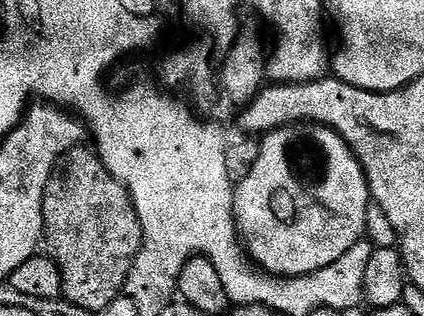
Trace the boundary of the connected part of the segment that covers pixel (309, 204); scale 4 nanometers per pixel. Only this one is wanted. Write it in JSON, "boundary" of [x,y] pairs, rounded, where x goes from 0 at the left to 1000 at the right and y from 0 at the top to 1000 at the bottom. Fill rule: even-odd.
{"boundary":[[[705,386],[675,392],[665,405],[653,405],[649,418],[630,418],[616,434],[613,500],[604,500],[604,525],[594,525],[594,551],[585,551],[585,563],[575,563],[552,601],[552,699],[590,820],[616,858],[632,861],[642,873],[715,873],[736,867],[764,842],[783,842],[792,816],[821,804],[821,791],[830,791],[830,778],[840,778],[840,766],[863,747],[863,680],[875,642],[863,554],[825,465],[811,449],[811,437],[802,437],[802,424],[764,402],[762,392]]]}

